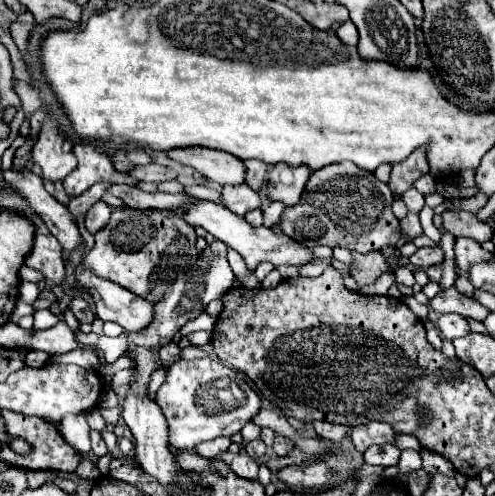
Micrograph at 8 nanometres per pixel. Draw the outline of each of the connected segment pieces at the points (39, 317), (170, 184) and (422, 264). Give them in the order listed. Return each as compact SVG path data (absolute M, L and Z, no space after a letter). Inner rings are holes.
M35 309L33 317L35 317L35 323L33 323L33 331L49 329L49 327L53 327L53 325L59 321L59 317L55 317L55 315L53 315L49 309Z
M165 181L165 183L139 183L143 191L163 191L163 193L177 194L184 192L184 187L179 181Z
M425 247L425 249L417 249L417 251L409 257L409 261L411 261L411 265L417 267L417 269L427 269L427 267L431 267L431 265L443 263L443 257L445 257L445 253L443 253L441 247Z

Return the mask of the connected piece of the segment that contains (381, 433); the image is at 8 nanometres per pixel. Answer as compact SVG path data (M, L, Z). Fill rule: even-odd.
M371 421L365 425L357 425L351 429L351 439L357 451L365 451L371 445L385 445L385 443L395 443L397 441L397 433L393 431L393 427L389 427L389 423L381 423L381 421Z

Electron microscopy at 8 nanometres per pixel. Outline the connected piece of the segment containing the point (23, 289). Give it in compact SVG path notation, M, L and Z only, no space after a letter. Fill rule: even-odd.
M21 281L18 287L19 297L18 300L27 304L33 304L39 296L39 288L35 283Z

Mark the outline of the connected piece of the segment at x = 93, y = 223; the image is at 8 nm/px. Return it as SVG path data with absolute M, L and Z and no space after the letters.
M97 201L89 211L87 211L87 217L85 217L85 229L95 235L97 231L101 231L107 223L109 223L109 217L111 217L111 207L105 205L103 201Z

